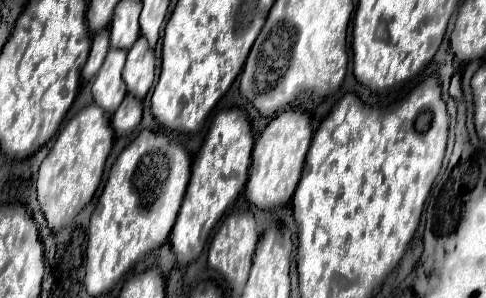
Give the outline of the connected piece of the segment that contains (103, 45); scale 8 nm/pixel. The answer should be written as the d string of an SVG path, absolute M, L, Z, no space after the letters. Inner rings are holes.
M101 30L99 34L93 36L93 46L91 46L91 52L89 52L89 60L83 68L83 80L89 82L97 74L97 70L101 68L107 52L109 52L109 30Z

